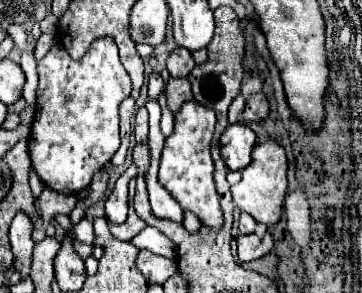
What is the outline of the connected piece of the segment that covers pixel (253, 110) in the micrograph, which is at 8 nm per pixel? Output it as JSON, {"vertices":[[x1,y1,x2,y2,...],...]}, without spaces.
{"vertices":[[255,93,247,97,245,109,243,109,243,121,245,123,261,123,269,115,269,103,263,93]]}

